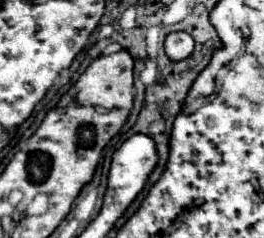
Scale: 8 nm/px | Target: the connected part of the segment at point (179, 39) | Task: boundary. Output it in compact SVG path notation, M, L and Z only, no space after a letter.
M185 31L172 32L165 39L165 53L171 61L187 59L193 53L193 37Z

